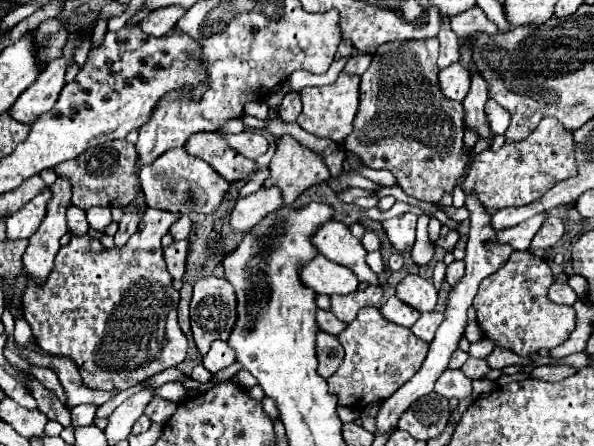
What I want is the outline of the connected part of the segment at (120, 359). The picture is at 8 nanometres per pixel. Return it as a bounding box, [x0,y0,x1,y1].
[22,207,188,389]

